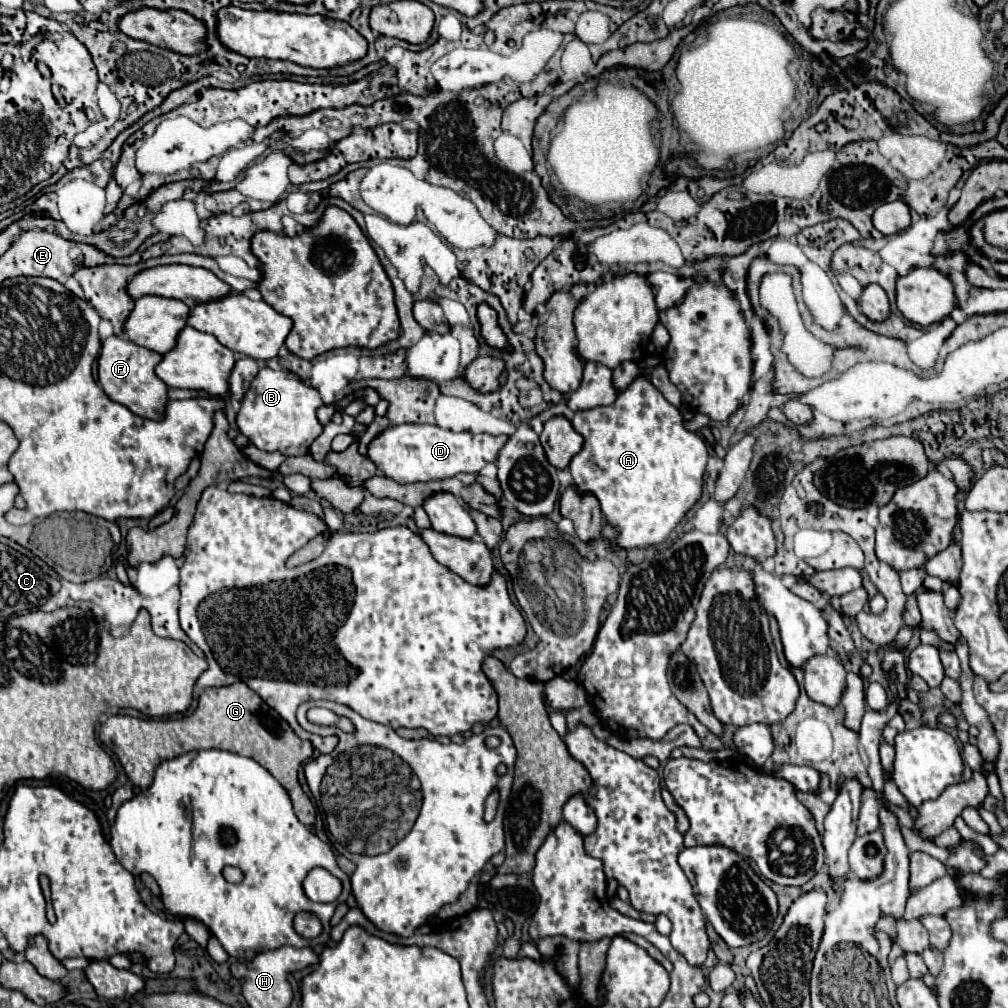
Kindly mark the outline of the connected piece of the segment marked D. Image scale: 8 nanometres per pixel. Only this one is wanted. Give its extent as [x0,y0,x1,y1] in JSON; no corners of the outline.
[369,424,509,482]

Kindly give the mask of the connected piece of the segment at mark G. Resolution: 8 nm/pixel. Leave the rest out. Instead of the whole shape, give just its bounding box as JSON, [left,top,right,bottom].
[99,682,315,826]

